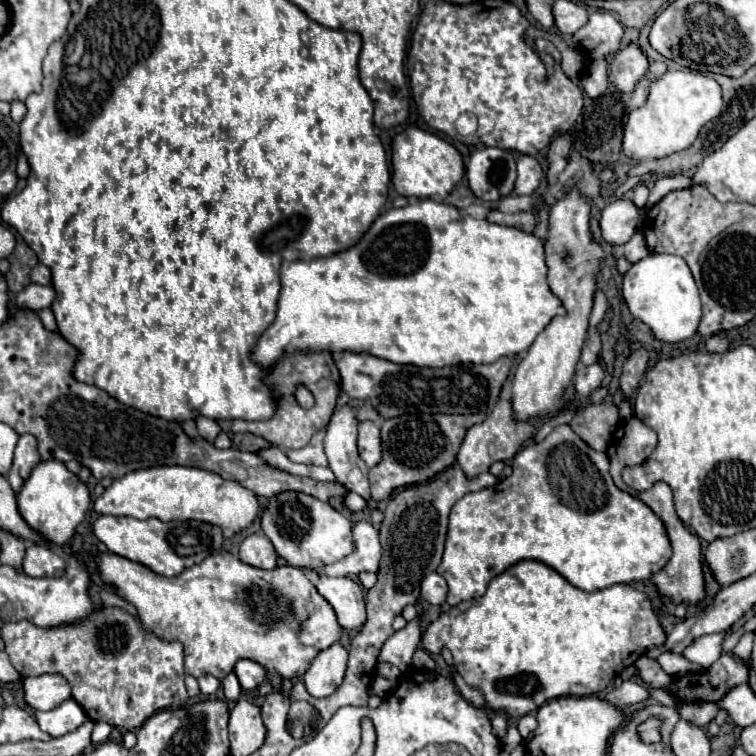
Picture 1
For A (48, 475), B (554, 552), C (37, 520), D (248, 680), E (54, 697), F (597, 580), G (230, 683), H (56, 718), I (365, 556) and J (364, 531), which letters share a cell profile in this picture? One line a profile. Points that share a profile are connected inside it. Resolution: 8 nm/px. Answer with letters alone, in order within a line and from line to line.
A C
B F
D
E
G
H
I J

